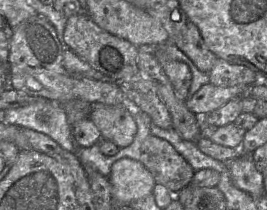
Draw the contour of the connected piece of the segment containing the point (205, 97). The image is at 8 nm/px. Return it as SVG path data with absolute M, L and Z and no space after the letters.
M207 83L187 98L186 105L197 116L205 117L230 100L248 94L249 88L246 86L222 87Z

